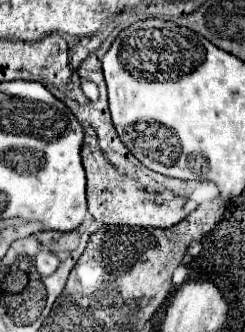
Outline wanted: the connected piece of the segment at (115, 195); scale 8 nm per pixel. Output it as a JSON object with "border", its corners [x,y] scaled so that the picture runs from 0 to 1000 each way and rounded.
{"border":[[[392,428],[335,434],[335,494],[359,536],[359,639],[384,663],[416,675],[473,675],[473,681],[580,681],[580,687],[702,687],[735,663],[751,663],[784,633],[800,633],[792,602],[759,596],[694,596],[669,602],[653,584],[612,584],[547,560],[547,548],[514,530],[490,530],[465,500],[449,500],[400,446]]]}

